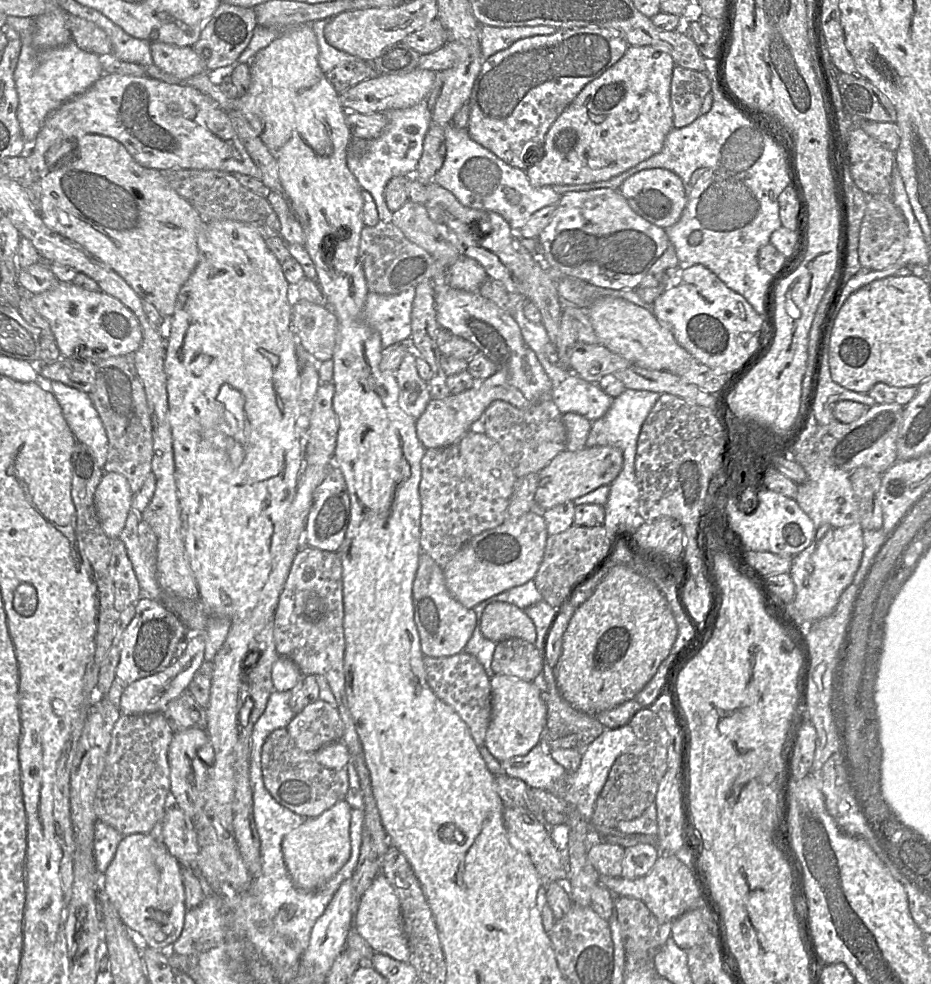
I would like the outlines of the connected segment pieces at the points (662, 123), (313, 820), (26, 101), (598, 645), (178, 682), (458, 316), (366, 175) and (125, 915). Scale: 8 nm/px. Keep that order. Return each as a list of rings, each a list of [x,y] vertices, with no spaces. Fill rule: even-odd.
[[[629,46],[624,56],[588,83],[549,129],[544,157],[526,170],[535,188],[609,180],[659,153],[673,126],[672,56],[653,46]]]
[[[339,801],[318,816],[305,818],[301,825],[284,836],[284,861],[293,883],[298,888],[307,891],[319,889],[346,864],[351,852],[351,809],[348,802]]]
[[[8,16],[6,26],[15,30],[19,34],[21,40],[21,52],[14,71],[14,81],[19,102],[17,119],[22,137],[26,145],[29,145],[35,141],[45,119],[52,111],[59,108],[72,97],[85,92],[105,74],[104,68],[102,67],[103,58],[94,53],[80,49],[73,40],[60,47],[49,49],[36,48],[32,41],[34,18]]]
[[[614,565],[592,596],[576,609],[564,633],[562,653],[553,668],[562,697],[576,709],[593,715],[633,699],[670,654],[677,632],[669,603],[656,584],[627,565]]]
[[[202,634],[188,635],[180,656],[168,667],[156,674],[139,679],[123,689],[120,698],[121,713],[126,715],[162,713],[172,700],[188,691],[189,684],[205,660],[204,657],[205,641]]]
[[[444,286],[434,289],[436,320],[439,327],[448,329],[454,335],[473,343],[495,366],[496,371],[487,379],[477,382],[474,387],[459,394],[449,395],[442,399],[431,399],[422,413],[416,419],[416,433],[425,449],[442,448],[458,442],[470,430],[476,429],[481,423],[486,408],[495,400],[503,400],[518,408],[527,408],[532,402],[551,398],[552,383],[536,353],[525,343],[516,320],[494,302],[480,295],[479,292],[468,292]]]
[[[427,100],[405,108],[385,112],[389,119],[383,133],[374,139],[352,138],[347,154],[347,165],[364,191],[369,192],[377,206],[381,221],[392,223],[393,212],[385,200],[385,188],[396,176],[413,176],[423,153],[424,138],[431,122]]]
[[[152,833],[125,836],[102,876],[101,889],[126,927],[151,948],[167,951],[180,937],[187,912],[182,866]]]

